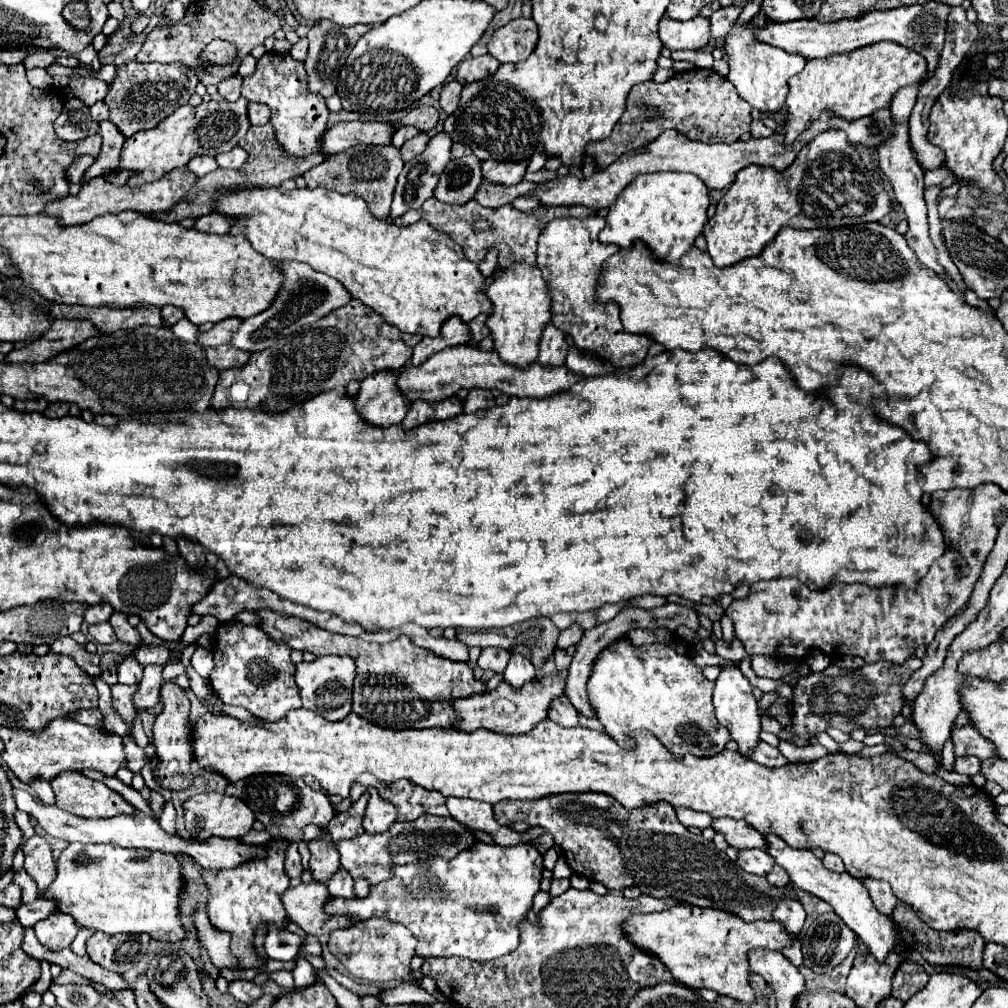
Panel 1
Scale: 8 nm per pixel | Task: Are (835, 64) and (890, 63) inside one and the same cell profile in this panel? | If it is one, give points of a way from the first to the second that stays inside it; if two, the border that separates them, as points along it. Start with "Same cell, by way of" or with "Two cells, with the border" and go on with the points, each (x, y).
Same cell, by way of (865, 65), (880, 62)

